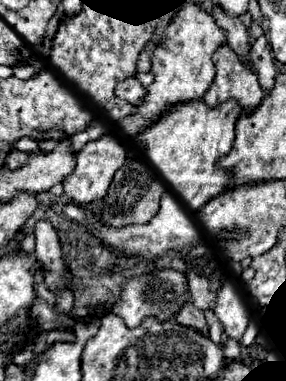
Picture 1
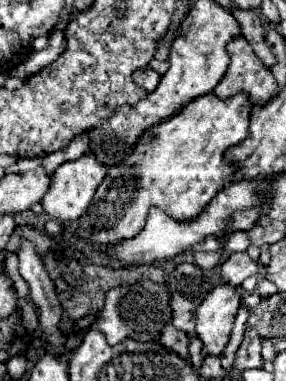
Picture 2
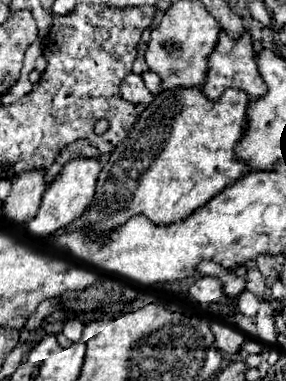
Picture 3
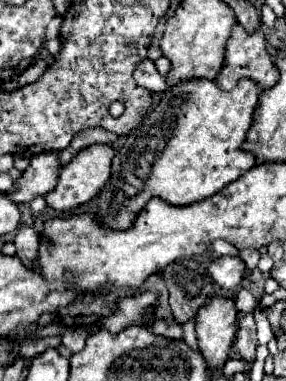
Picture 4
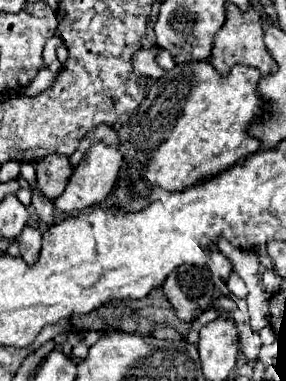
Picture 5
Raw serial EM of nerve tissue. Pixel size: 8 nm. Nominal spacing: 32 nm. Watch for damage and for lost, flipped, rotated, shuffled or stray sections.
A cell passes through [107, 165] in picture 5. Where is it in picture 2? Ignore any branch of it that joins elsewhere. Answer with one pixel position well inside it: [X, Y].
[73, 185]

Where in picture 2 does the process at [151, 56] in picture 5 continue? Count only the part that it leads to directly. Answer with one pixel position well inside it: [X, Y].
[149, 80]

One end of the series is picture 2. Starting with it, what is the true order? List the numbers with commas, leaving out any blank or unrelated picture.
2, 1, 4, 3, 5

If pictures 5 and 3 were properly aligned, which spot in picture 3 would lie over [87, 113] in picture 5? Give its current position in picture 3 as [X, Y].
[67, 122]

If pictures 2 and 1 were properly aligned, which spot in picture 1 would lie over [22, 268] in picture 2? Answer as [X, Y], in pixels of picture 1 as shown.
[38, 254]

